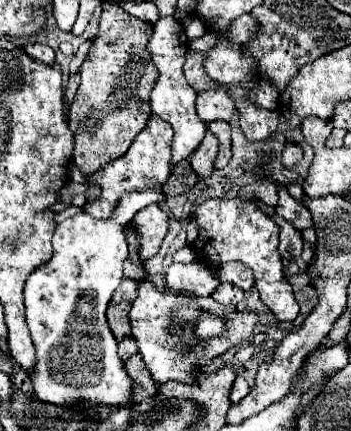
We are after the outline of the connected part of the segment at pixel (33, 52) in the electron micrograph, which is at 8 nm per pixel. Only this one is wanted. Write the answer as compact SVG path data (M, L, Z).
M38 42L36 44L26 44L24 52L30 58L34 58L36 62L42 62L42 64L48 64L48 66L54 64L54 50L50 46L46 46L46 44L38 44Z

